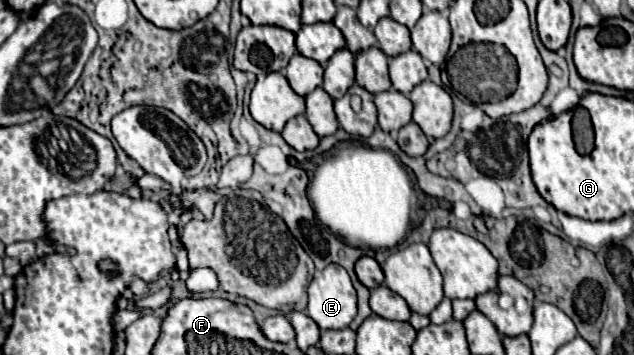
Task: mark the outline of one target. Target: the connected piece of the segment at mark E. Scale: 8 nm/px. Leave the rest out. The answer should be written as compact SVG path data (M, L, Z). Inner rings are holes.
M330 264L326 266L318 276L314 276L310 288L308 288L310 300L308 300L308 308L306 314L322 328L322 330L330 330L330 328L346 328L354 316L356 316L356 290L350 282L348 272L340 266L340 264Z

